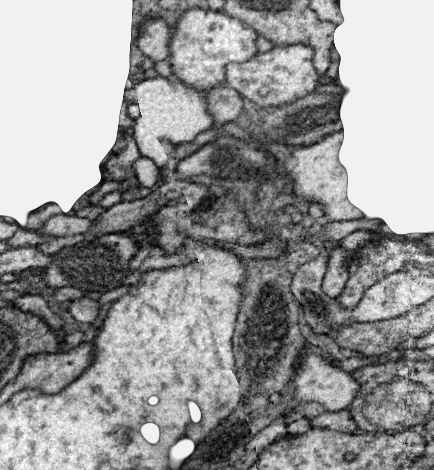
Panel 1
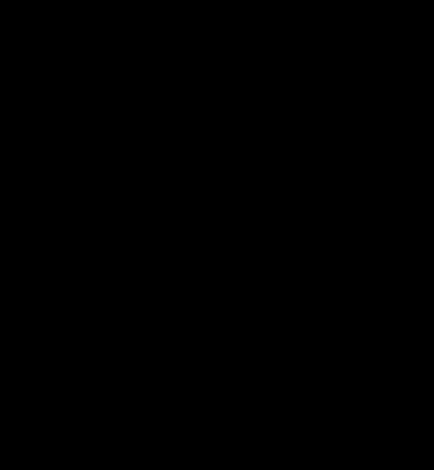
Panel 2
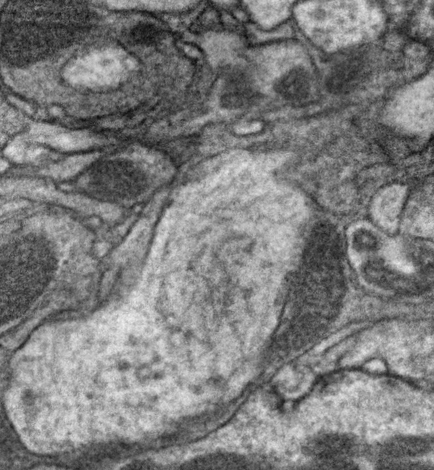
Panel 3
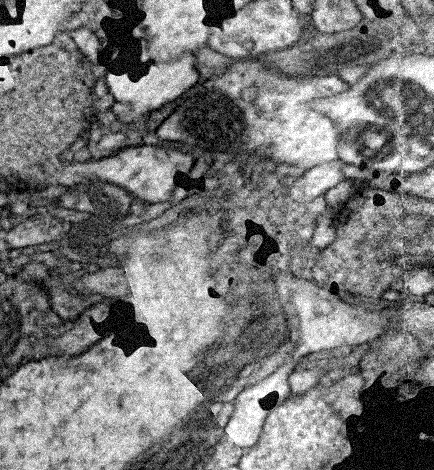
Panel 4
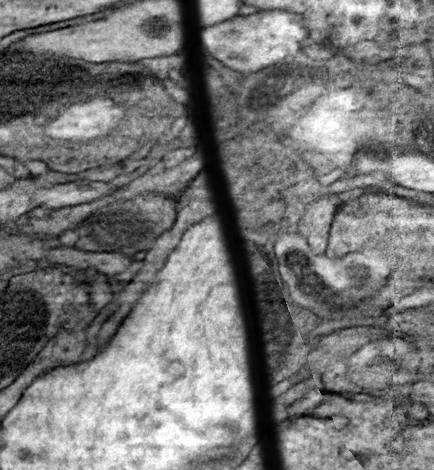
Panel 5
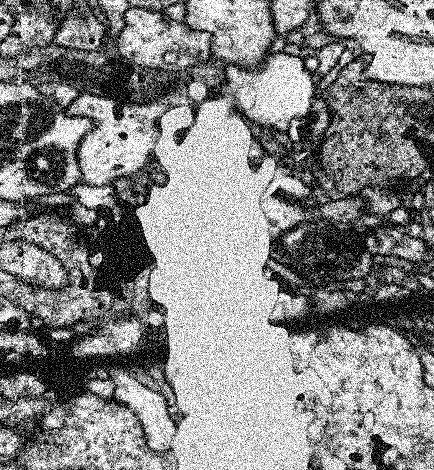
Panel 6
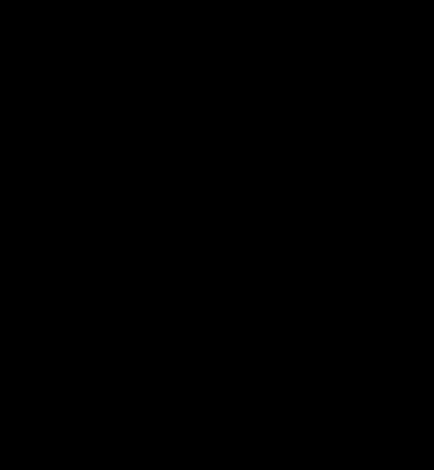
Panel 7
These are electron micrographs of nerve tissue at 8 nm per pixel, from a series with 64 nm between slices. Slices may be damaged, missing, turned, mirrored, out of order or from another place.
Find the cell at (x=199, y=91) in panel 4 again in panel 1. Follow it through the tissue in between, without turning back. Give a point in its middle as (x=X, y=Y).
(x=326, y=173)

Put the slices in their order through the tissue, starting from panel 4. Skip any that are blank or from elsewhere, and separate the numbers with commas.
4, 6, 1, 5, 3

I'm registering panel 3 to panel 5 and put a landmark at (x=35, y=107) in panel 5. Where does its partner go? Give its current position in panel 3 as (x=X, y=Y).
(x=54, y=50)

